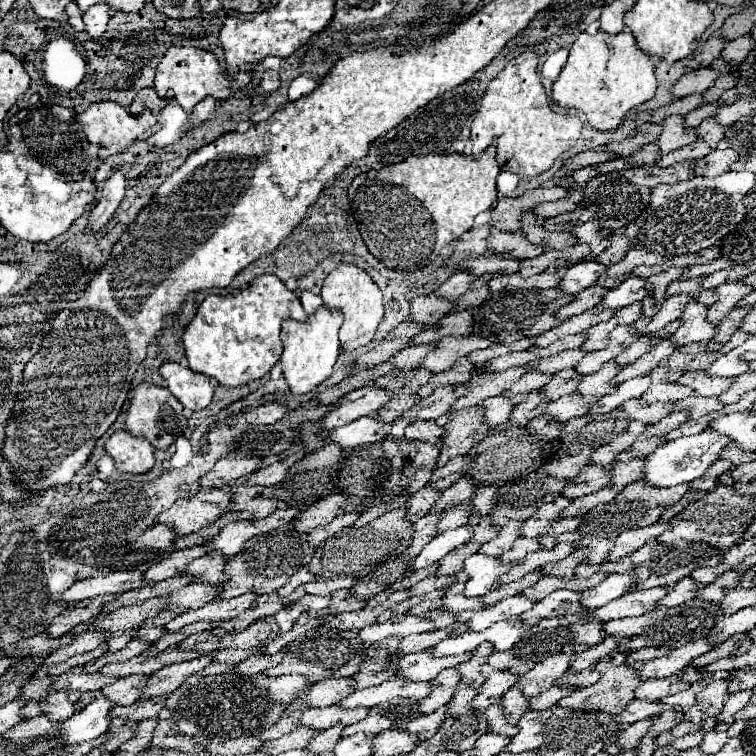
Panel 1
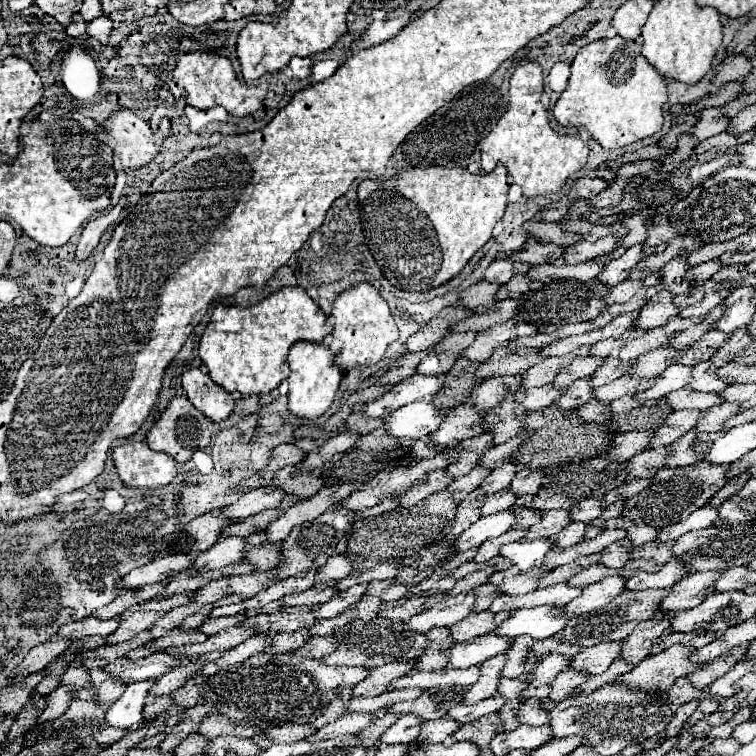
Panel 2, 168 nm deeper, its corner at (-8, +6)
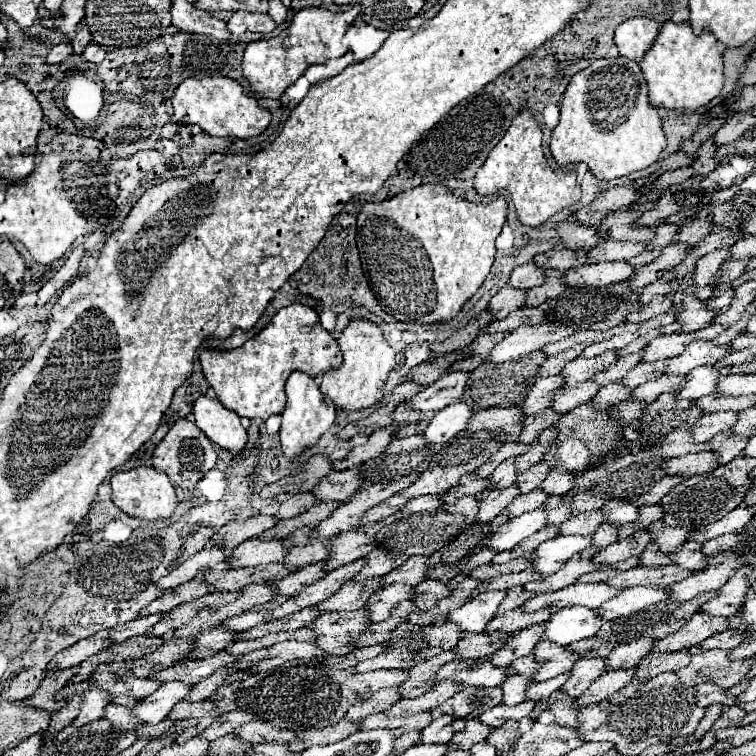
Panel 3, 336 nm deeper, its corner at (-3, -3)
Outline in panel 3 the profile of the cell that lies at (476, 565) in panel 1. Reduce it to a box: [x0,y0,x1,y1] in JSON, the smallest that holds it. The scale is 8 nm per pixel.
[532,535,592,575]

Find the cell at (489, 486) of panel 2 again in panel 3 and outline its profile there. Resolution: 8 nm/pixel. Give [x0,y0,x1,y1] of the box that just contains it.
[516,461,550,493]

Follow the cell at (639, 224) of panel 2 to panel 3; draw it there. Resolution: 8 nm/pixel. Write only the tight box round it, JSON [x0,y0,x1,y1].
[648,223,678,249]

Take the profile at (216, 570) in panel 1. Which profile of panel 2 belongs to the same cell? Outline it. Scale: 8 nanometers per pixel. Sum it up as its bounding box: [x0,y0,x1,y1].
[243,544,279,572]

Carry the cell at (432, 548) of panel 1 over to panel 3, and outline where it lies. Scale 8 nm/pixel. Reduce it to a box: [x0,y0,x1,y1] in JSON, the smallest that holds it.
[488,509,548,551]

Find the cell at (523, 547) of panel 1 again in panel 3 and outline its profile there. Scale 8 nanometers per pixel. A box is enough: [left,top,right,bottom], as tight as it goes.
[580,523,622,559]

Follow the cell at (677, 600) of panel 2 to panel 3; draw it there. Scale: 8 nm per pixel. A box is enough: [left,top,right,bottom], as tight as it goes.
[702,569,752,617]

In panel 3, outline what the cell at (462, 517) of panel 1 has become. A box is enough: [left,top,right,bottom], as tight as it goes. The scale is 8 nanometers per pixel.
[506,489,550,517]

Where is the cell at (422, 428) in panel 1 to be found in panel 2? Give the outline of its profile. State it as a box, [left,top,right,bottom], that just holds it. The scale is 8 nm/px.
[429,404,485,446]

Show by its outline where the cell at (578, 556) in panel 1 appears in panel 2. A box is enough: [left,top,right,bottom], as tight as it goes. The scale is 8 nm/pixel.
[599,538,629,568]

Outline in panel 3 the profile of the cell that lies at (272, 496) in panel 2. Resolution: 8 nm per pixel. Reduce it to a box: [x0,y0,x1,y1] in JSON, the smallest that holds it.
[276,493,318,519]

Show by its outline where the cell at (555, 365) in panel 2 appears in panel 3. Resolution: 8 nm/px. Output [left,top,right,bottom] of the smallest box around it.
[560,351,620,386]

